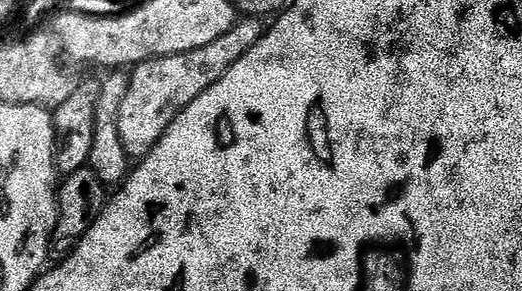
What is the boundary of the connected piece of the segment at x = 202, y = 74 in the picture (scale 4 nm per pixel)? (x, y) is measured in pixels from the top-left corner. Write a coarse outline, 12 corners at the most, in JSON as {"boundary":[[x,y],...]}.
{"boundary":[[243,18],[204,49],[129,72],[120,141],[143,159],[171,121],[244,57],[264,27]]}

